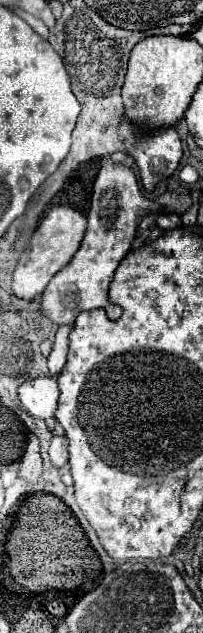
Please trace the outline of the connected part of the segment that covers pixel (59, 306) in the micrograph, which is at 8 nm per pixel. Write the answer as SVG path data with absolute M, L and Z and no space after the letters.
M105 163L93 185L91 209L87 215L87 231L79 251L71 261L49 281L41 293L41 313L55 325L71 325L81 311L104 308L111 320L117 320L122 309L109 303L108 289L119 261L129 253L139 221L160 205L147 199L137 185L135 173L127 165Z

